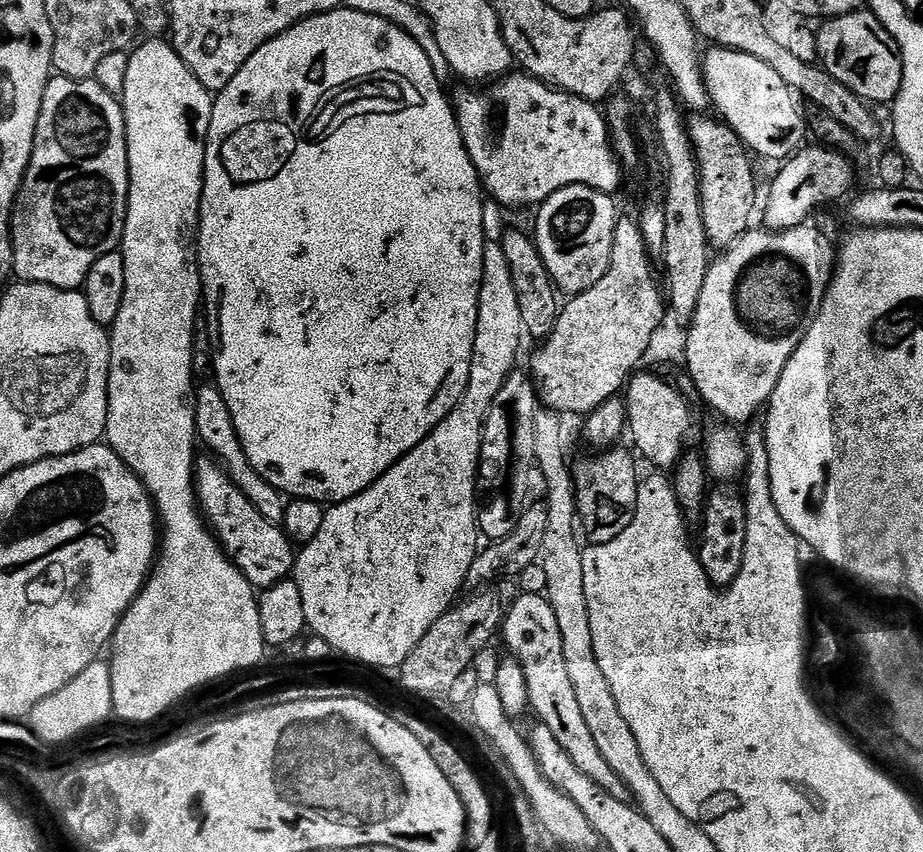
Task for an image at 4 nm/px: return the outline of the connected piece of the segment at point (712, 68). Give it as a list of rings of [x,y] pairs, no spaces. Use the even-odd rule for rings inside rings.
[[[712,46],[703,53],[702,67],[711,105],[714,110],[716,108],[719,119],[735,130],[749,153],[755,154],[757,157],[759,157],[758,155],[765,156],[768,160],[784,162],[805,147],[806,116],[800,113],[800,108],[796,105],[797,97],[792,89],[786,86],[786,82],[782,82],[781,76],[773,68],[766,66],[766,62],[762,62],[750,54]]]

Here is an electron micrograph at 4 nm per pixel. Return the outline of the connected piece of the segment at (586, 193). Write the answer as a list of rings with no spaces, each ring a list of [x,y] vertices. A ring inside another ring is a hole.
[[[575,184],[550,194],[550,198],[539,205],[534,239],[550,278],[556,281],[557,289],[561,293],[568,292],[569,297],[590,290],[590,286],[608,272],[618,219],[612,200],[615,199],[609,193]]]

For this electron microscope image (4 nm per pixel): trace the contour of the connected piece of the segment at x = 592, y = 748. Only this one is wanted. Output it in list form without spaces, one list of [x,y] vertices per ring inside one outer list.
[[[520,594],[508,605],[508,611],[502,625],[502,640],[509,648],[511,655],[520,663],[526,678],[528,691],[528,706],[534,713],[535,719],[544,724],[558,738],[562,750],[587,774],[606,794],[614,794],[614,798],[625,799],[626,787],[623,778],[610,768],[602,754],[598,752],[594,737],[586,726],[586,719],[581,713],[574,694],[573,683],[570,682],[569,672],[566,670],[565,655],[562,650],[562,635],[558,628],[558,621],[551,609],[551,604],[544,594]]]

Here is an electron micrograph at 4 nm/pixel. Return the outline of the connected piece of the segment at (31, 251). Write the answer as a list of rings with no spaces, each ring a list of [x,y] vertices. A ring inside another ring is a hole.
[[[59,74],[53,75],[48,81],[46,90],[42,94],[42,110],[38,114],[38,126],[34,134],[34,147],[32,147],[32,157],[28,163],[28,169],[24,175],[24,181],[20,184],[20,193],[16,196],[16,203],[12,205],[12,218],[10,221],[10,231],[12,234],[12,271],[17,281],[25,284],[45,284],[46,286],[54,286],[55,288],[67,288],[69,290],[83,289],[84,280],[90,274],[90,266],[94,266],[94,262],[98,262],[98,258],[102,258],[102,254],[110,254],[117,251],[121,247],[124,238],[124,223],[126,222],[126,214],[128,213],[128,139],[126,138],[126,126],[124,125],[124,110],[121,101],[117,99],[113,93],[107,92],[103,86],[95,79],[90,80],[71,80]]]

